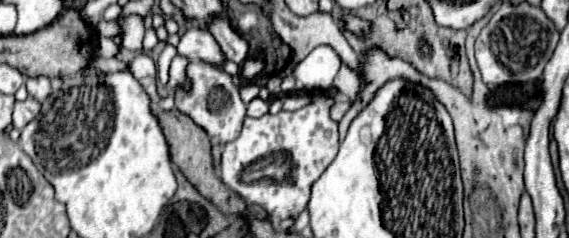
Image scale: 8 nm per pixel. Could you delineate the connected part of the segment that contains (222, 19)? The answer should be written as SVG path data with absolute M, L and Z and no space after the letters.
M214 16L206 24L206 30L214 36L214 40L218 42L220 50L226 54L228 60L242 64L248 58L248 54L250 54L248 42L232 28L228 16Z

